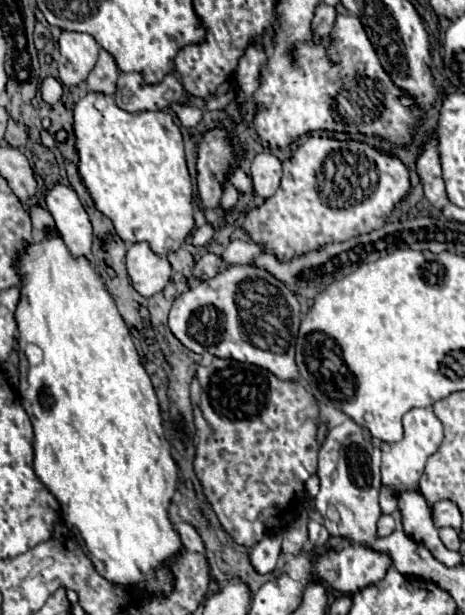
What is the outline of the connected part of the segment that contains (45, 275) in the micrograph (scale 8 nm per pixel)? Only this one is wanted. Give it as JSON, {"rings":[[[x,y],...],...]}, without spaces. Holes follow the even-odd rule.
{"rings":[[[46,228],[44,238],[40,242],[28,242],[22,252],[16,258],[16,268],[20,272],[20,300],[16,306],[16,324],[18,324],[18,356],[20,356],[20,368],[26,368],[24,382],[20,384],[20,400],[24,410],[28,412],[32,426],[34,426],[34,472],[44,482],[44,486],[58,498],[62,506],[62,516],[68,522],[68,526],[74,530],[74,534],[84,542],[82,548],[88,554],[88,558],[94,562],[98,574],[108,578],[114,584],[136,584],[146,588],[148,592],[170,592],[172,590],[172,576],[170,572],[158,570],[158,566],[168,560],[168,556],[174,556],[182,550],[180,538],[174,532],[170,520],[168,520],[168,506],[172,500],[172,494],[176,490],[176,462],[170,456],[170,446],[162,434],[162,418],[158,408],[158,398],[152,388],[150,376],[146,374],[144,366],[140,364],[140,356],[134,348],[134,342],[130,338],[130,330],[126,328],[122,316],[118,314],[118,308],[114,306],[114,298],[110,298],[110,292],[106,290],[106,284],[102,282],[102,276],[96,272],[94,264],[86,258],[74,258],[70,250],[66,248],[64,240],[52,230]],[[26,344],[38,344],[44,352],[44,360],[38,366],[26,366],[24,348]]]}

